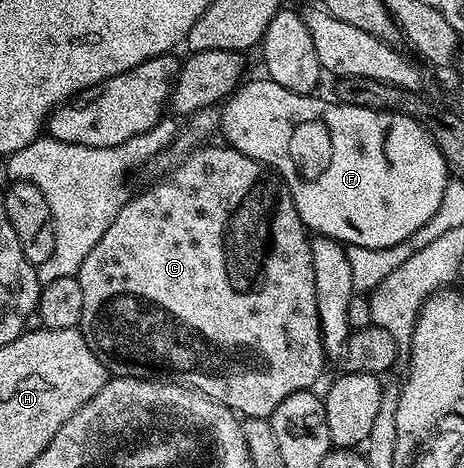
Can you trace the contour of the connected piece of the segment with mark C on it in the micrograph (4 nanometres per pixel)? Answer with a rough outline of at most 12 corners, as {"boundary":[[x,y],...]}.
{"boundary":[[202,145],[87,252],[110,375],[268,419],[327,356],[284,182]]}

